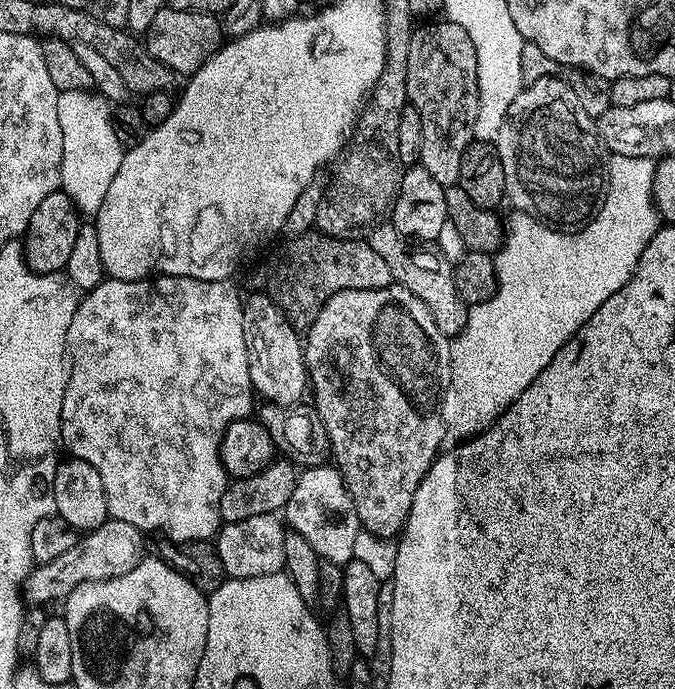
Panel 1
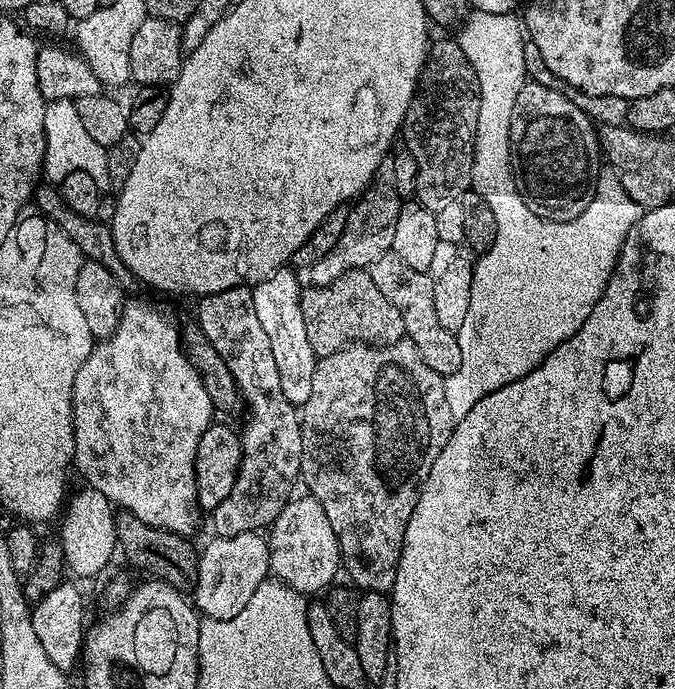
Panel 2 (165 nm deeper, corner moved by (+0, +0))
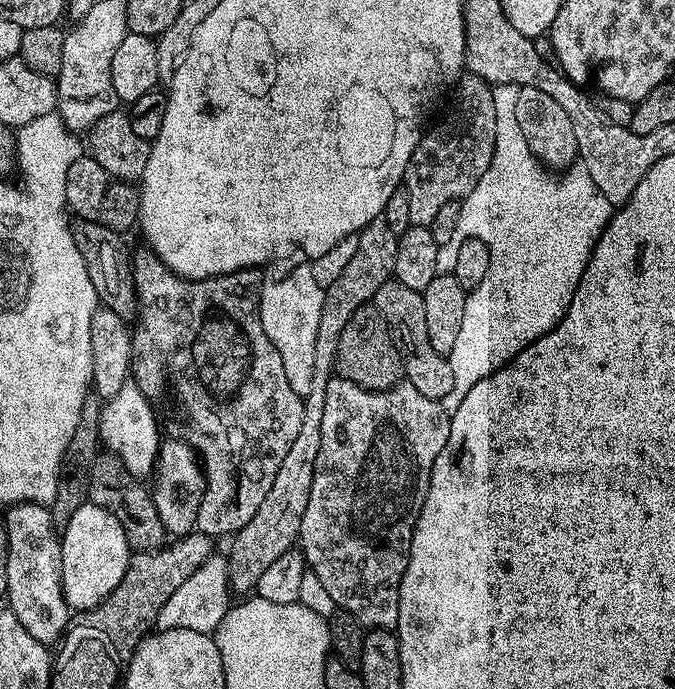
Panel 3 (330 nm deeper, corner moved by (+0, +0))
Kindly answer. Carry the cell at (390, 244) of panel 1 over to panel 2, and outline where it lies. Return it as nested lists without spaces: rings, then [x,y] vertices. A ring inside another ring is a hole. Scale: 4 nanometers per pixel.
[[[391,254],[378,258],[367,269],[370,278],[378,285],[378,290],[390,298],[394,306],[398,306],[398,314],[402,314],[402,322],[407,339],[420,351],[421,358],[438,375],[445,378],[453,376],[462,366],[462,350],[457,337],[442,327],[438,322],[438,313],[434,310],[434,279],[428,272],[410,270],[402,258]]]

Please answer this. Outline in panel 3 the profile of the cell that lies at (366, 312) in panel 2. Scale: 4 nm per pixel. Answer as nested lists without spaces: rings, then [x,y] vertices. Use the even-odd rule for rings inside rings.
[[[375,306],[357,310],[340,335],[335,371],[339,379],[349,380],[371,392],[384,392],[405,379],[404,363],[392,341],[392,331]]]

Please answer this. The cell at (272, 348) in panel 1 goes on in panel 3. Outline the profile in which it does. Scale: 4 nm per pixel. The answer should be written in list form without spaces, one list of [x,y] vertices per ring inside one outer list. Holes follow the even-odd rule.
[[[277,259],[264,272],[264,285],[260,295],[260,321],[262,330],[266,330],[270,342],[282,358],[290,390],[294,390],[294,394],[303,398],[310,394],[310,386],[314,382],[314,337],[318,334],[318,322],[322,318],[325,289],[320,288],[318,282],[314,282],[312,260],[299,259]]]

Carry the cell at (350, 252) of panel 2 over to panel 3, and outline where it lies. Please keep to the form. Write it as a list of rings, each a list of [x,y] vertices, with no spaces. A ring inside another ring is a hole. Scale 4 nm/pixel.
[[[383,218],[370,222],[358,234],[358,250],[354,258],[342,270],[342,278],[334,282],[324,293],[322,318],[318,322],[318,334],[314,337],[314,382],[310,394],[303,397],[302,426],[290,445],[278,474],[262,506],[254,513],[254,518],[242,526],[230,540],[232,549],[226,552],[228,561],[228,586],[233,593],[248,594],[255,589],[258,578],[282,554],[297,547],[302,526],[302,514],[306,514],[306,502],[310,502],[310,486],[314,486],[314,462],[318,458],[318,449],[322,447],[322,410],[326,407],[326,386],[333,379],[338,354],[340,335],[346,330],[346,324],[354,314],[369,302],[375,301],[378,290],[386,281],[393,279],[394,258],[398,254],[397,236]]]

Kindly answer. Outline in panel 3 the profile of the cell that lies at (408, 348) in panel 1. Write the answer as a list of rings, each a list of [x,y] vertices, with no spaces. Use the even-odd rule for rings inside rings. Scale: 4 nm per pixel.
[[[333,378],[326,386],[326,407],[322,410],[322,447],[318,449],[318,458],[314,462],[314,486],[310,486],[310,502],[306,502],[306,514],[302,514],[302,526],[298,541],[299,551],[304,553],[305,565],[316,575],[324,592],[333,600],[335,607],[353,615],[365,629],[395,629],[398,622],[398,598],[400,583],[406,574],[408,551],[414,534],[414,526],[418,522],[418,514],[426,502],[426,494],[430,486],[430,474],[438,454],[446,446],[446,438],[450,438],[450,412],[438,400],[426,398],[426,394],[418,394],[414,386],[407,382],[395,384],[384,392],[371,392],[349,380]]]

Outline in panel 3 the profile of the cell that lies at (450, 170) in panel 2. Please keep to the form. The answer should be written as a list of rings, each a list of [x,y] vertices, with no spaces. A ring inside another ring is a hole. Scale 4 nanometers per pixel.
[[[471,74],[461,75],[455,85],[456,101],[448,124],[436,124],[420,137],[418,146],[404,171],[402,190],[410,206],[410,222],[427,228],[446,202],[463,201],[478,186],[478,178],[486,174],[490,158],[494,158],[494,142],[498,122],[494,118],[493,85]]]

